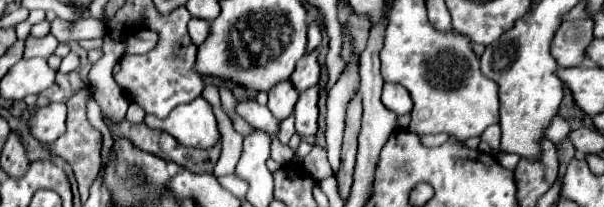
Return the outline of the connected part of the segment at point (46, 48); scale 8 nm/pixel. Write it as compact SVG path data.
M49 33L45 35L43 39L35 39L35 37L27 37L27 49L25 49L25 59L31 59L31 57L49 57L53 55L53 51L57 49L59 41Z

